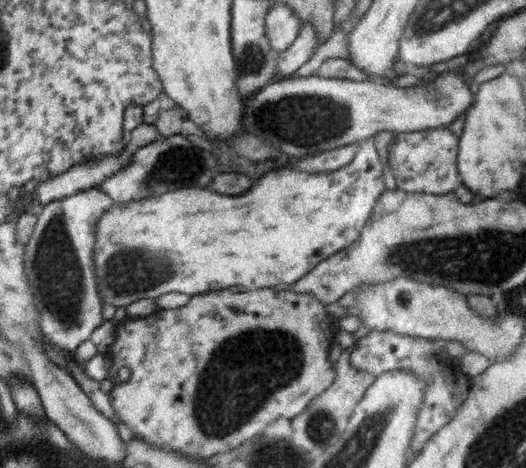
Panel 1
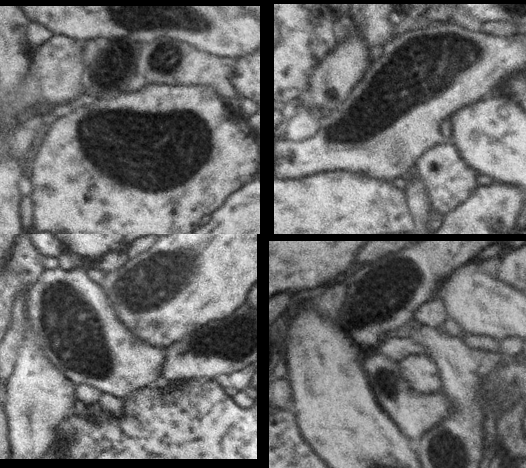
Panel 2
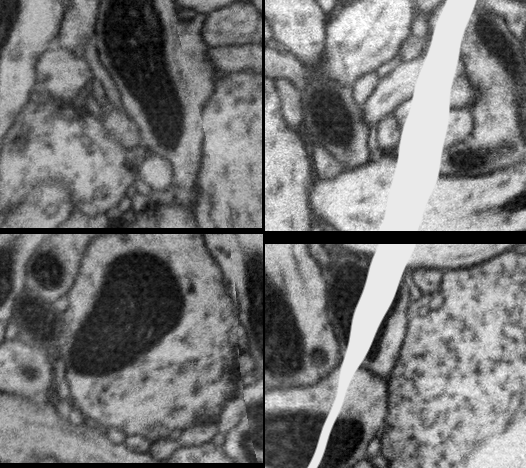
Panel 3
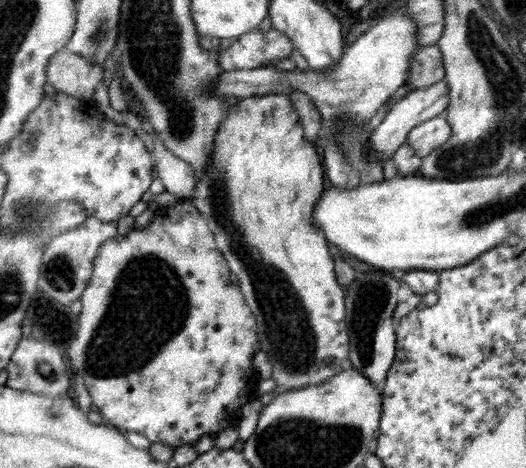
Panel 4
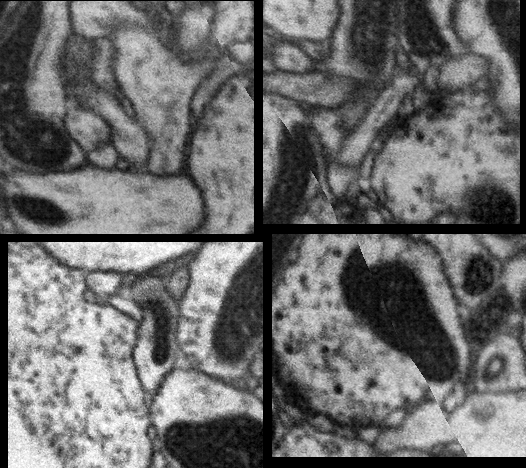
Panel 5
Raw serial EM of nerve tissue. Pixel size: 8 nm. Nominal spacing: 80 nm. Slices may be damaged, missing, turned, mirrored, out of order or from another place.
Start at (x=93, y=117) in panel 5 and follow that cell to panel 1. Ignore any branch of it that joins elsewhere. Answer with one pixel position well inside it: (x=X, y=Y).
(x=282, y=26)

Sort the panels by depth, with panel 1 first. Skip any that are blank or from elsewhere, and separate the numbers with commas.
1, 2, 3, 4, 5

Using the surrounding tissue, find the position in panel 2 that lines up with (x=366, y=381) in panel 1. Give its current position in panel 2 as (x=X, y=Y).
(x=234, y=60)

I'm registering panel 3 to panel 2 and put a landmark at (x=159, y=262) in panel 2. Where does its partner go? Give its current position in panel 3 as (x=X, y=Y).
(x=255, y=318)

